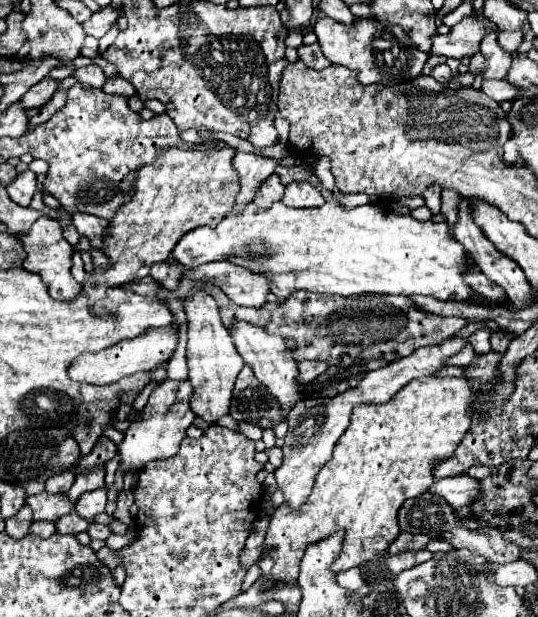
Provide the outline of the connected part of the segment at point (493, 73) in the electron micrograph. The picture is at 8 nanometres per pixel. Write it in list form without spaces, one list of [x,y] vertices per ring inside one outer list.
[[[486,33],[480,43],[480,51],[488,59],[488,67],[484,71],[484,79],[506,79],[506,73],[512,63],[512,55],[498,45],[498,33]]]

